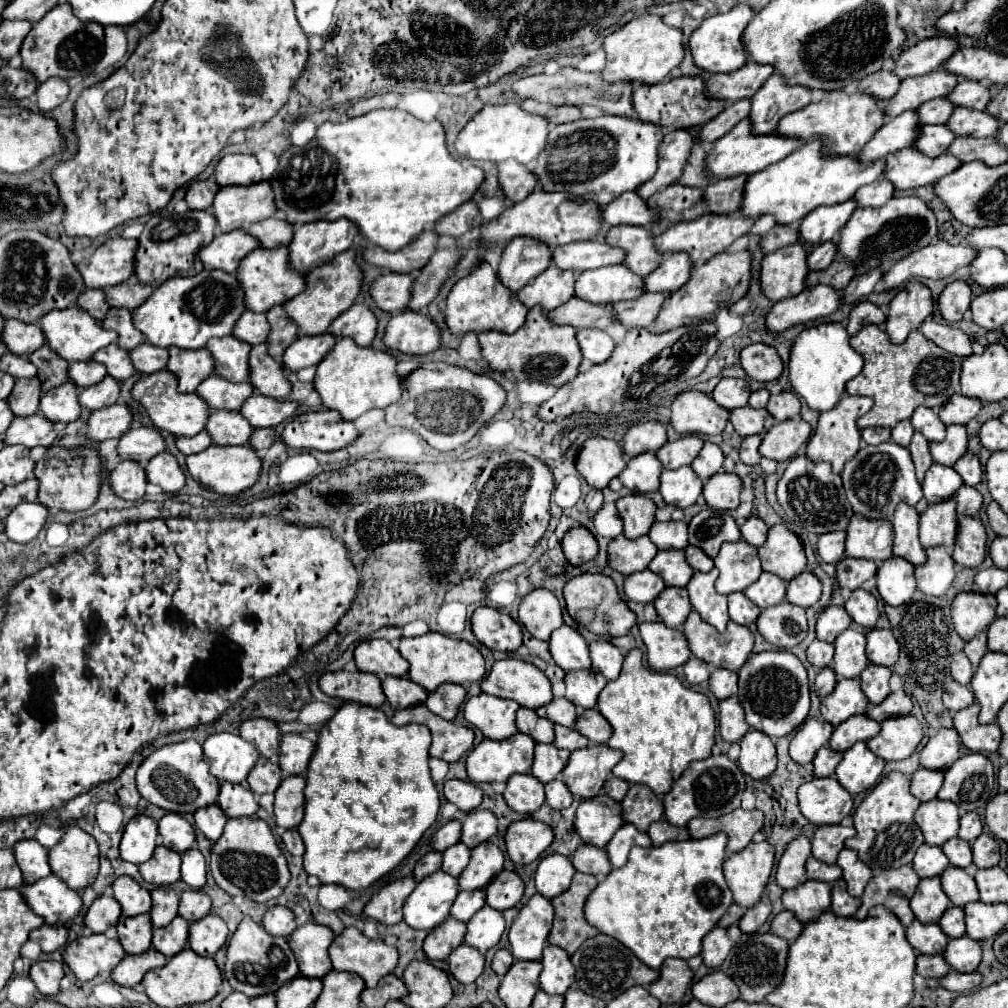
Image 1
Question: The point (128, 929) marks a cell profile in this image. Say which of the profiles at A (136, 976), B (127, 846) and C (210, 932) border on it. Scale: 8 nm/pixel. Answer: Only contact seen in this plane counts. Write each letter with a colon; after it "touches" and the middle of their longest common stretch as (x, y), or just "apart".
A: touches (138, 953)
B: apart
C: apart

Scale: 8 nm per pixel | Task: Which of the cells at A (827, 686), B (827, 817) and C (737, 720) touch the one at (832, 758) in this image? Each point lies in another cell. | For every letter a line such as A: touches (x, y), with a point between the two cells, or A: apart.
A: apart
B: touches (824, 777)
C: apart

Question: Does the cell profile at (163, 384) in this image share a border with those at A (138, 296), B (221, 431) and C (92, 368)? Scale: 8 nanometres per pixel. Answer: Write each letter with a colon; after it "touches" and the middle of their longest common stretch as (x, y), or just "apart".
A: apart
B: touches (206, 419)
C: apart

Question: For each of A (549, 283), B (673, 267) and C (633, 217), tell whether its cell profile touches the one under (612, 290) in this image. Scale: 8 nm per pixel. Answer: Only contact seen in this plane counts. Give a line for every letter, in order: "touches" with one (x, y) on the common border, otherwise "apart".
A: touches (574, 285)
B: touches (642, 284)
C: apart

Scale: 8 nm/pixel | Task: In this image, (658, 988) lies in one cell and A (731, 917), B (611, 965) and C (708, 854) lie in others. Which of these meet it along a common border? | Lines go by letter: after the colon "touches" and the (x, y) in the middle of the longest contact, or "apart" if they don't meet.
A: apart
B: touches (656, 980)
C: touches (671, 957)

